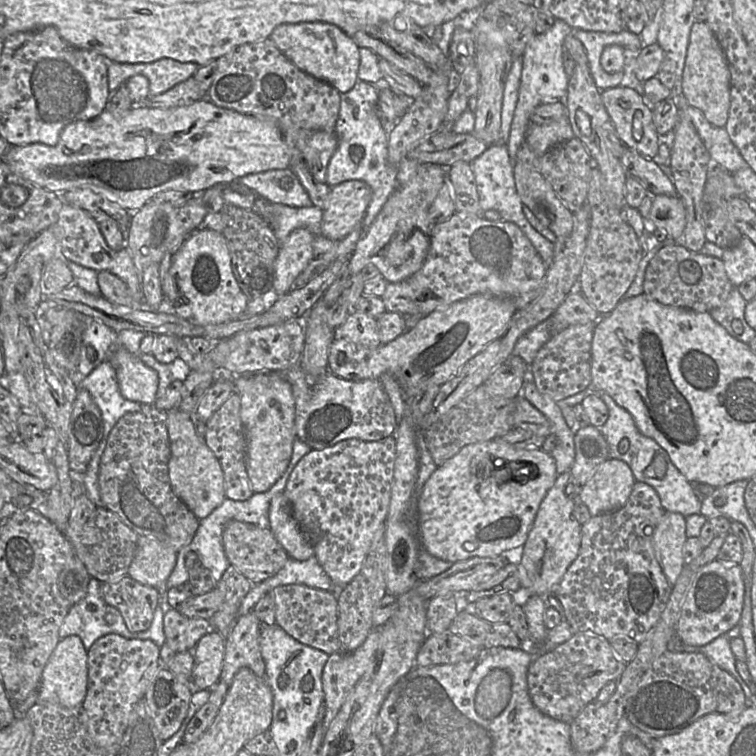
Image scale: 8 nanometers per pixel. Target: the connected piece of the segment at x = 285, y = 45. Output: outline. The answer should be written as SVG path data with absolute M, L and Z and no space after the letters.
M326 22L286 23L277 26L269 37L282 54L298 69L331 85L339 93L350 91L358 81L359 47L339 27Z

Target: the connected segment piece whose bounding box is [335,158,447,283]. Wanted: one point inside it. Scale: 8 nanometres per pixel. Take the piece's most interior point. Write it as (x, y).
(397, 242)

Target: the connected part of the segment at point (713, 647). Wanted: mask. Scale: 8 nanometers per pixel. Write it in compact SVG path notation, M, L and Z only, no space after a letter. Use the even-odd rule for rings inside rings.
M721 635L705 646L689 646L686 644L683 646L673 646L670 640L668 649L676 652L700 652L704 654L710 661L738 680L747 701L755 696L748 683L741 677L736 668L736 657L731 650L730 638L727 635Z

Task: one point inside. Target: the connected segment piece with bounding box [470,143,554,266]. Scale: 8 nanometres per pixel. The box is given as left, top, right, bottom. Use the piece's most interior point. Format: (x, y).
(494, 173)

